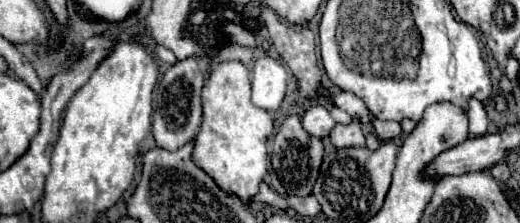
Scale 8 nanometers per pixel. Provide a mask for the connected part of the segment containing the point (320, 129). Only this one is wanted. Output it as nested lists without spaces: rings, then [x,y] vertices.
[[[311,105],[305,115],[303,115],[303,127],[309,135],[315,135],[315,137],[327,137],[335,125],[333,117],[329,115],[329,111],[323,107],[323,105]]]

